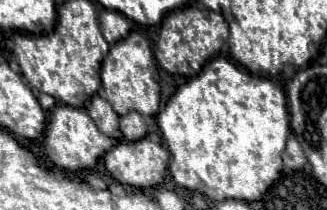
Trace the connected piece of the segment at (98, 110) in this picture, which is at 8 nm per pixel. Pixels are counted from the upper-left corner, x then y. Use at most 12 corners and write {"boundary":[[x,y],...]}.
{"boundary":[[100,95],[92,97],[88,113],[102,133],[118,129],[120,115]]}

